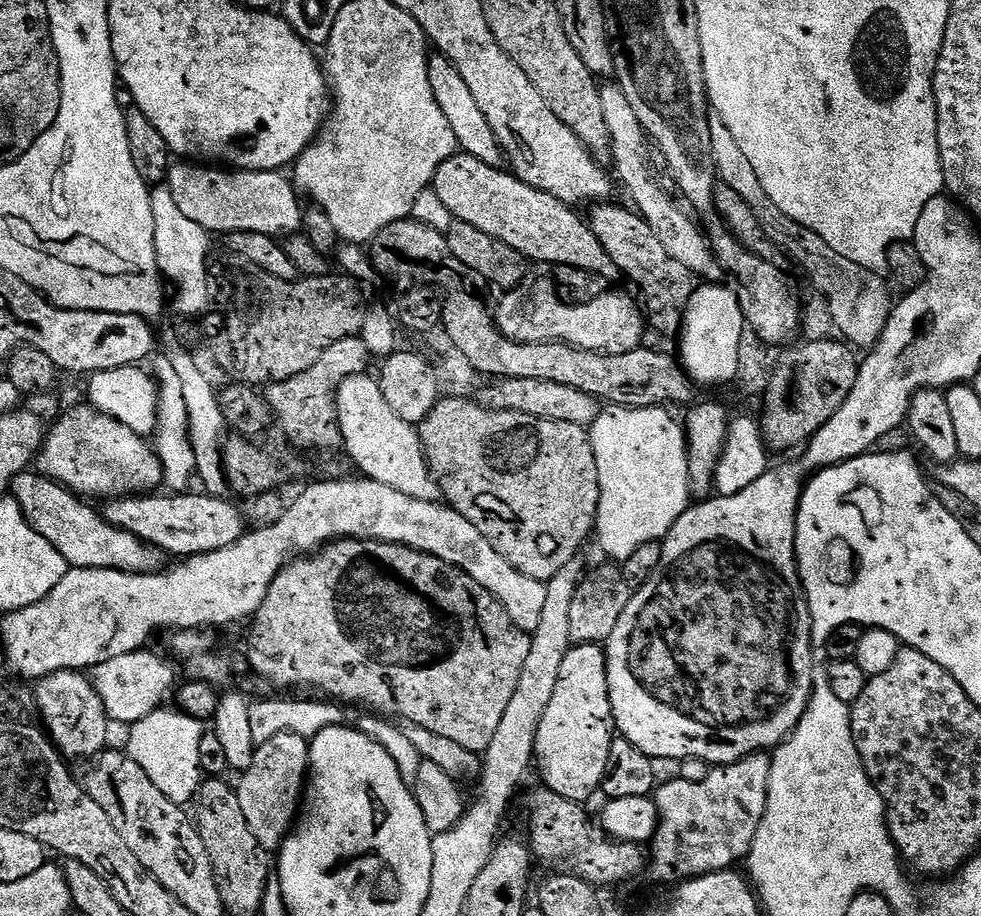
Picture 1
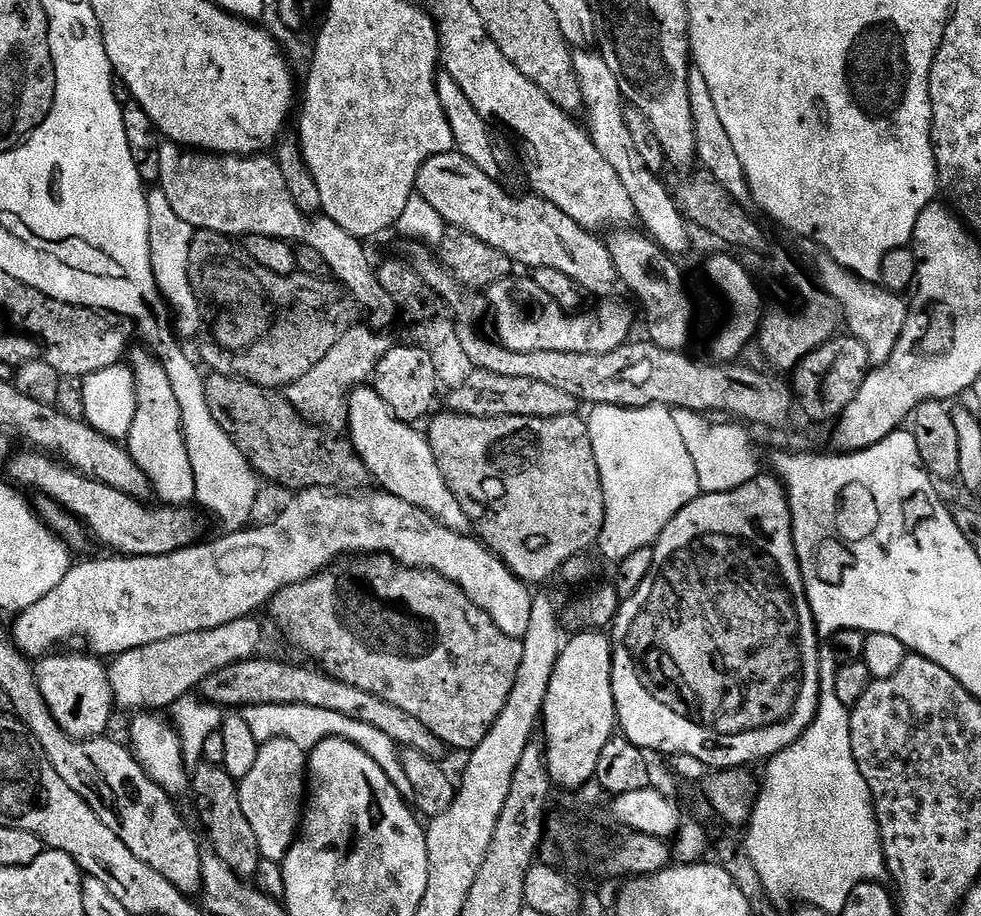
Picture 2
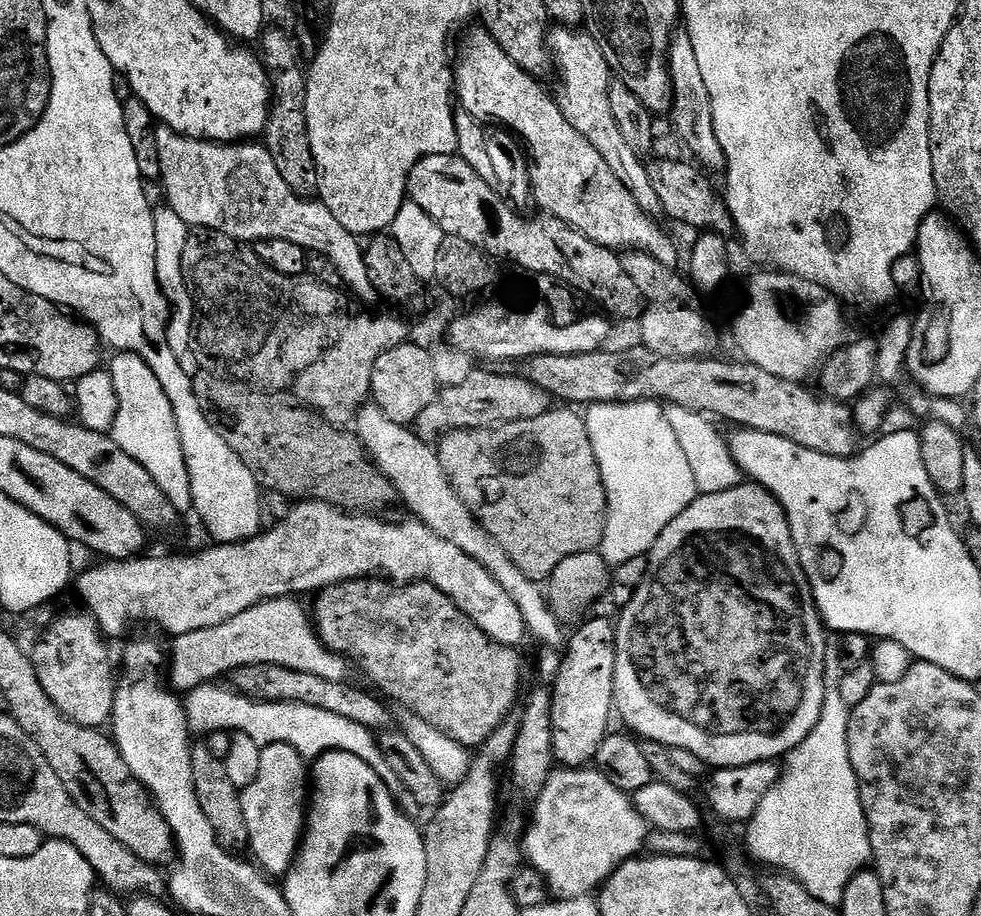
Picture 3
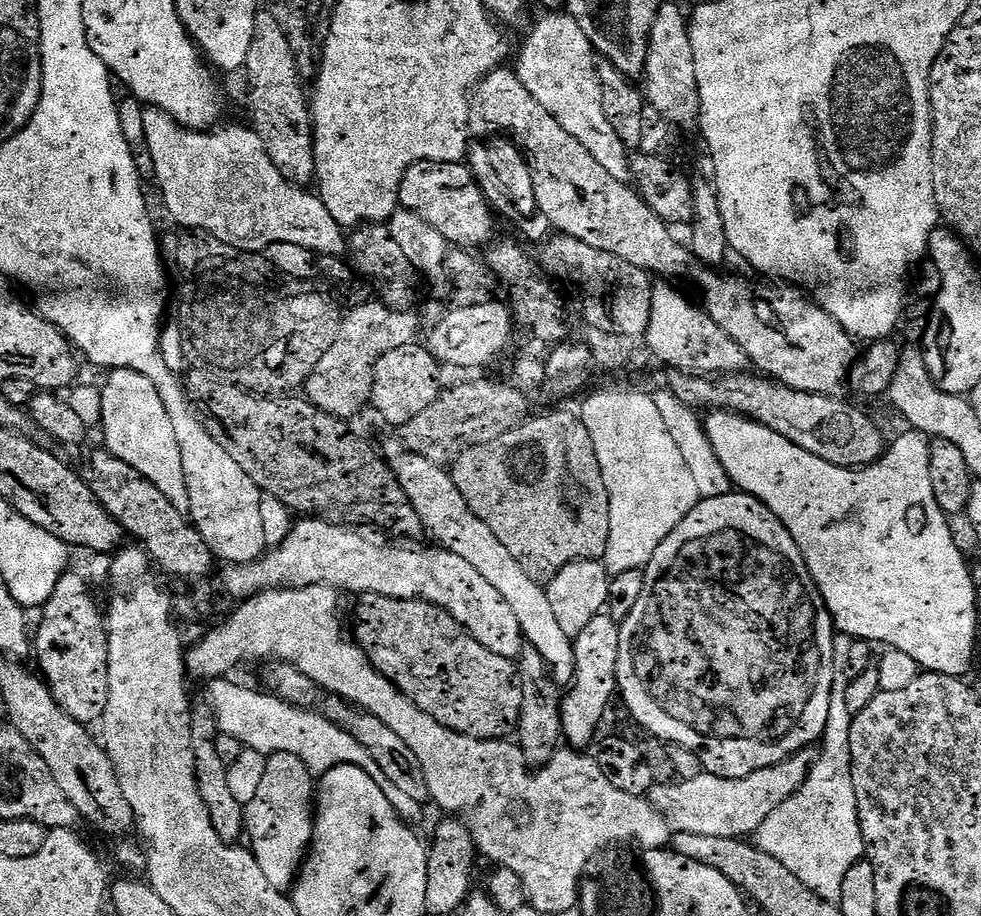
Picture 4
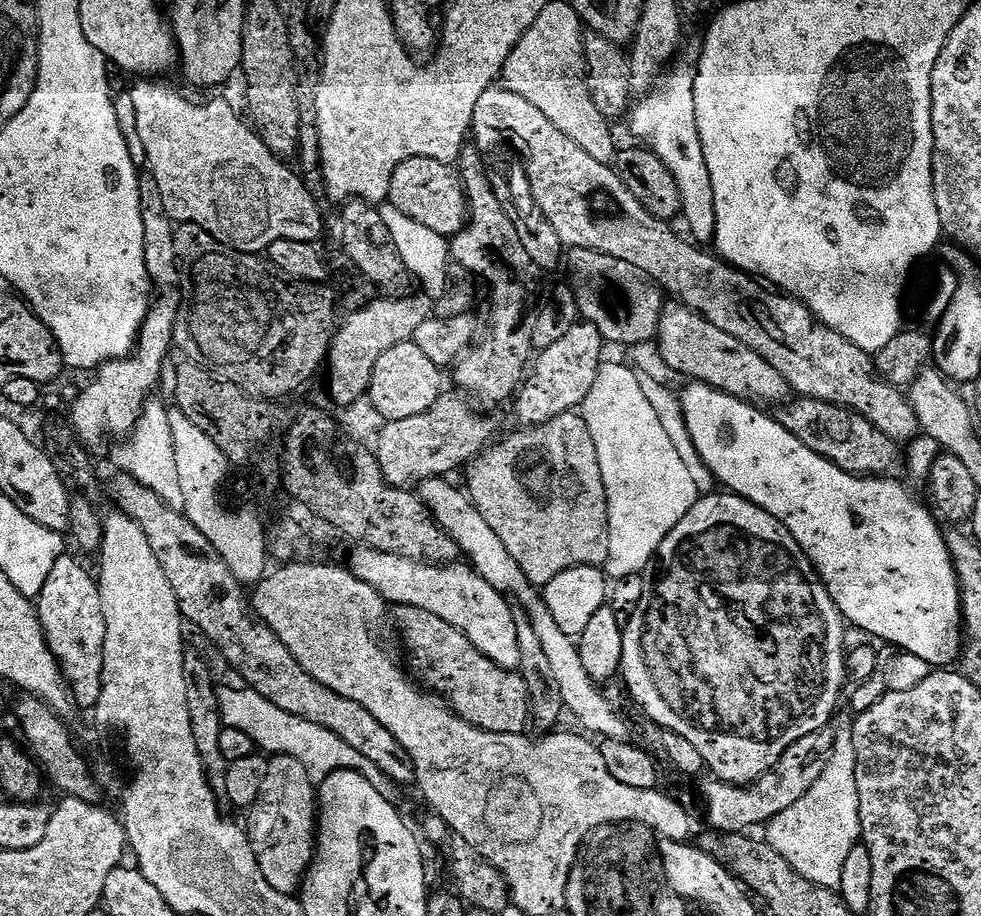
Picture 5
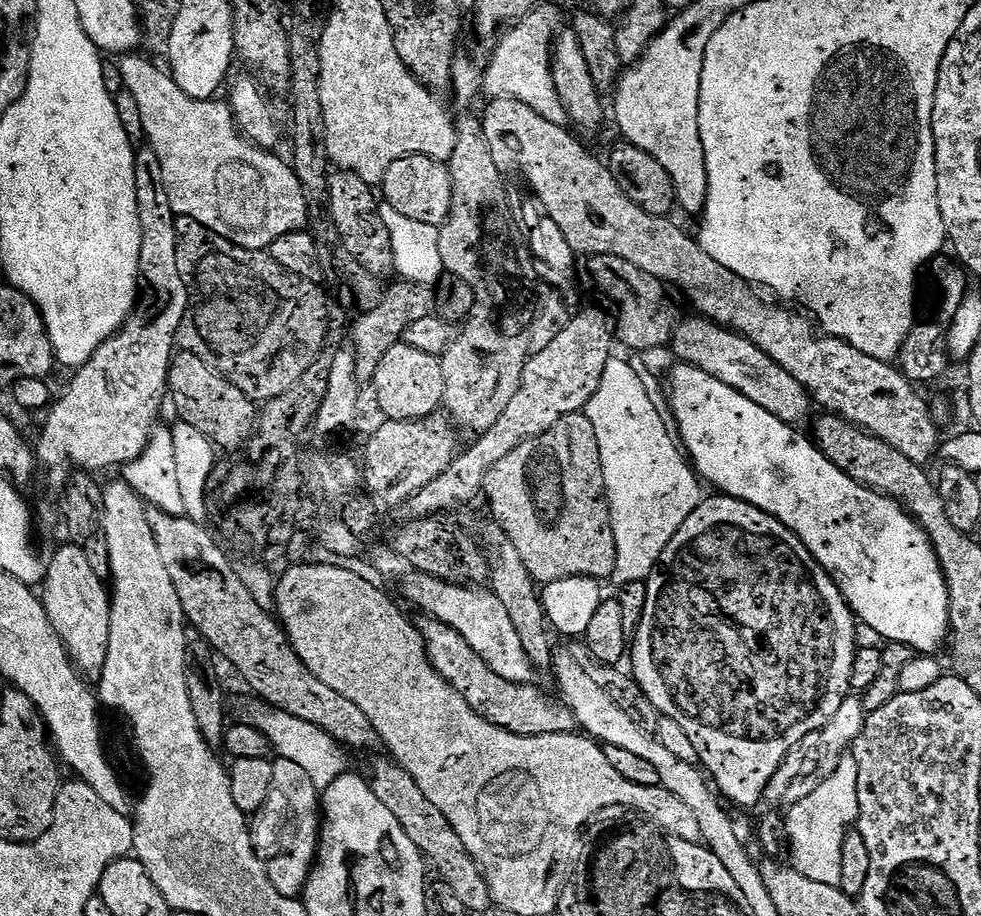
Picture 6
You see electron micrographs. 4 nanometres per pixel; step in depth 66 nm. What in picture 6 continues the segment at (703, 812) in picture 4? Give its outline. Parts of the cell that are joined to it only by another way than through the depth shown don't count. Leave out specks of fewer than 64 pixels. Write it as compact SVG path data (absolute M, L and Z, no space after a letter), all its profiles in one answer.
M849 694L842 702L838 714L834 714L834 718L826 722L826 726L806 734L806 738L802 738L798 746L789 750L784 761L778 766L774 778L770 778L764 800L767 803L791 806L802 802L802 798L810 798L810 794L814 794L814 790L818 790L818 786L822 786L822 782L826 782L826 778L834 774L838 762L851 749L858 734L864 729L865 719L863 699L859 695Z

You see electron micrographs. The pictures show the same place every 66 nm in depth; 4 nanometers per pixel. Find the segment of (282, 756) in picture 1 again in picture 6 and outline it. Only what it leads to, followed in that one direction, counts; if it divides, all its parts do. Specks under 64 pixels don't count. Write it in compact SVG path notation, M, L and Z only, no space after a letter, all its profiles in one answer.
M279 758L272 760L274 778L270 794L254 814L250 824L252 845L278 894L291 900L303 893L312 865L318 855L318 841L322 827L322 800L314 782L296 763Z

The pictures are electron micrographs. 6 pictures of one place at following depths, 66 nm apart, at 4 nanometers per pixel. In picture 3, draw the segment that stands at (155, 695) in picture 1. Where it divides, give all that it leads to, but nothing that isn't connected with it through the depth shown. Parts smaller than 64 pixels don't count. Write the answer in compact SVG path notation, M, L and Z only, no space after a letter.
M279 596L277 600L263 600L261 604L255 604L250 606L248 610L242 610L242 614L238 614L234 618L230 618L226 622L222 622L218 626L210 626L206 630L194 630L190 634L182 634L175 637L171 641L172 643L172 656L170 652L170 664L172 660L172 684L171 687L175 689L177 693L187 694L194 691L198 686L203 684L210 684L219 681L219 676L227 677L229 674L236 672L239 668L245 668L246 666L254 666L255 664L273 664L274 666L286 666L290 670L302 670L302 674L318 674L318 678L330 678L331 680L343 680L347 681L348 676L348 664L349 661L345 657L341 656L338 652L332 652L325 644L320 640L320 633L316 631L316 625L313 617L306 609L300 605L299 599L290 596Z

